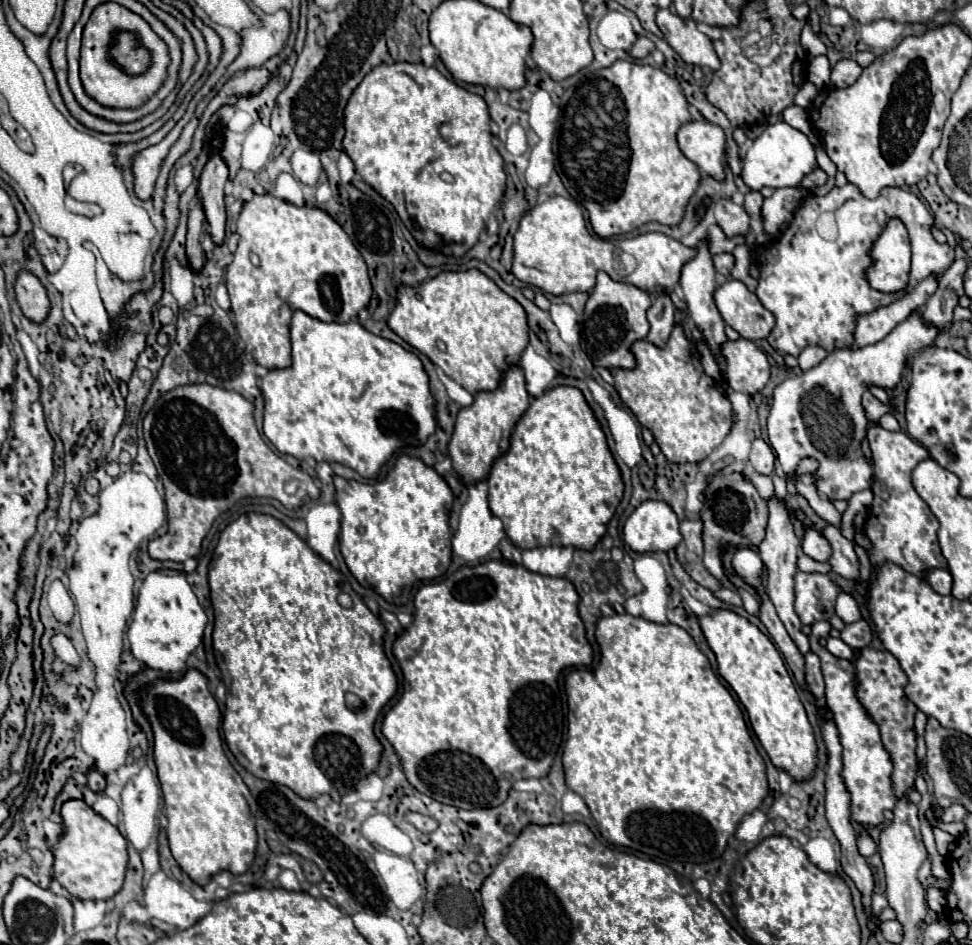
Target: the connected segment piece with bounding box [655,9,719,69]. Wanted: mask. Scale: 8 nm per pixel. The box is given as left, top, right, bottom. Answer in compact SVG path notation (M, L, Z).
M659 9L655 21L663 31L665 41L685 63L719 69L719 59L713 51L711 39L697 31L697 23L693 19L683 19L671 9Z

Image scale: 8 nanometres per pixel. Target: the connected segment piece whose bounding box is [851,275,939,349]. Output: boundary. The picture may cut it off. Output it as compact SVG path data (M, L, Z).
M929 275L915 289L907 291L901 299L889 303L887 307L879 307L871 313L857 315L851 349L861 349L865 345L873 345L873 343L885 339L915 309L919 311L927 303L927 299L937 291L937 287L939 287L939 277Z

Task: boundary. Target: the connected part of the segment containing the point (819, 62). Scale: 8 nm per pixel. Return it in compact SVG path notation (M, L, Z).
M819 55L811 61L809 65L809 81L815 83L819 87L819 91L823 89L829 89L829 73L831 73L831 67L829 67L829 61L825 55Z

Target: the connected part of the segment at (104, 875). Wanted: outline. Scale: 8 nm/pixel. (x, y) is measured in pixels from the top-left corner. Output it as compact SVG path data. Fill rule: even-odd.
M67 799L61 805L63 833L53 845L55 879L79 899L109 899L125 879L127 841L115 825L95 813L83 799Z

